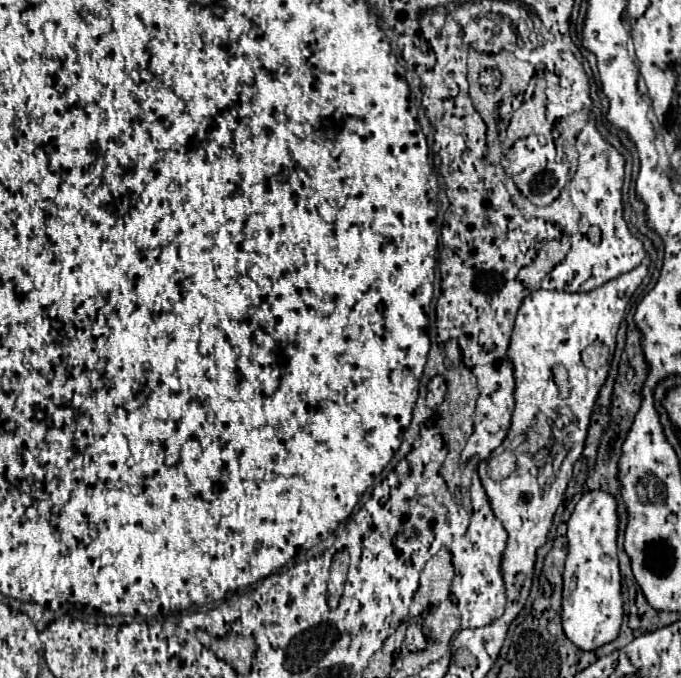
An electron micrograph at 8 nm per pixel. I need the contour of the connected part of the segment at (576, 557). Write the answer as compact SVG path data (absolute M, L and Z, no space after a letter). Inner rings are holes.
M589 491L575 505L567 523L569 553L563 571L563 631L583 651L595 651L621 631L621 573L617 563L617 499L607 491Z

